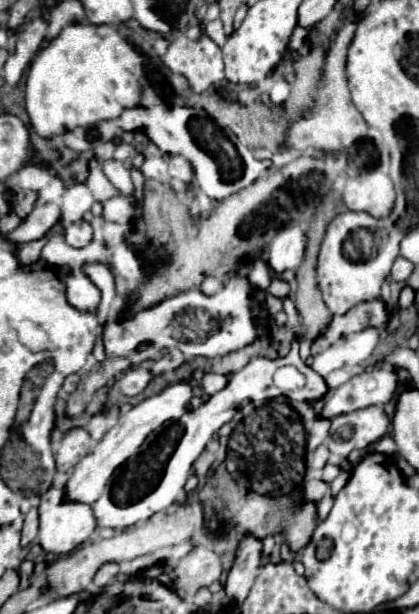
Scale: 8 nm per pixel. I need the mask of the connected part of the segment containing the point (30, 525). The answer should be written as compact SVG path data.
M29 511L25 515L25 521L23 521L23 537L21 537L21 545L23 547L29 547L35 537L37 537L37 523L39 523L39 517L37 517L37 511Z

